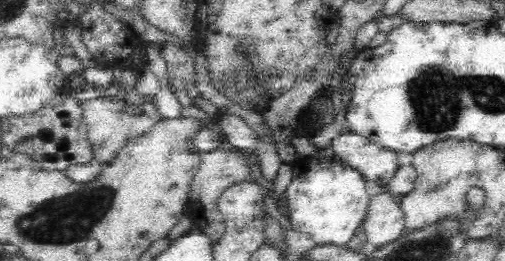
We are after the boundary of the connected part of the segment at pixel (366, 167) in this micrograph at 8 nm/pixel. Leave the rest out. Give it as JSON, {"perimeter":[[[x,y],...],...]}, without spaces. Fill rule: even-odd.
{"perimeter":[[[351,132],[341,134],[332,140],[329,149],[332,151],[333,157],[354,168],[354,171],[357,171],[364,178],[365,182],[374,181],[374,183],[381,186],[392,179],[396,168],[399,166],[396,160],[396,153],[378,144],[370,143],[368,139],[360,134]]]}

